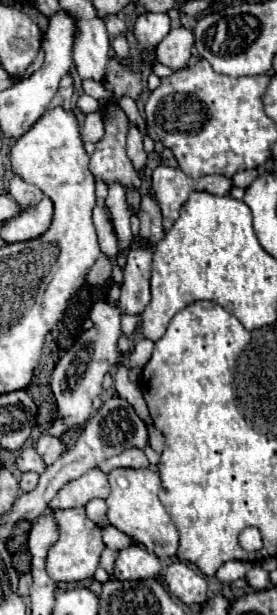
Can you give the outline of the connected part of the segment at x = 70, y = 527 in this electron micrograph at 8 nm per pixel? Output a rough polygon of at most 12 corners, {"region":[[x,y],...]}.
{"region":[[84,506],[58,510],[60,538],[48,552],[54,582],[94,578],[102,528]]}

